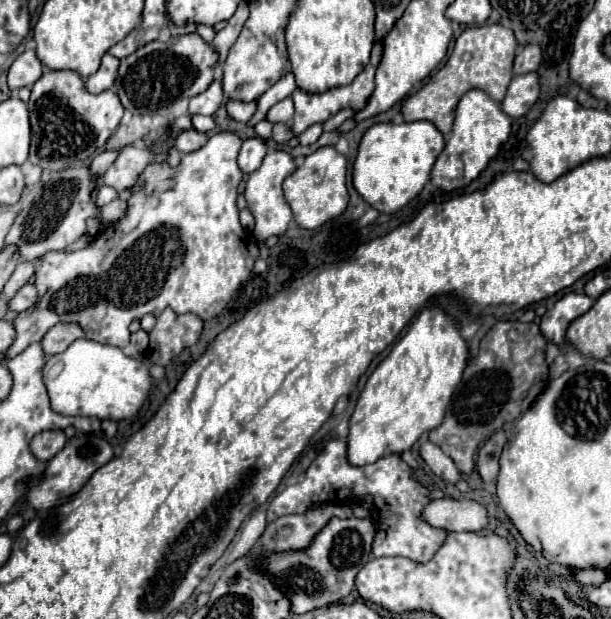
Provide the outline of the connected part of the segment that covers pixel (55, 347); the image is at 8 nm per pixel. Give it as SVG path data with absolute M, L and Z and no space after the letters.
M57 324L43 336L41 348L47 356L53 356L67 350L79 338L85 338L85 332L79 324Z

